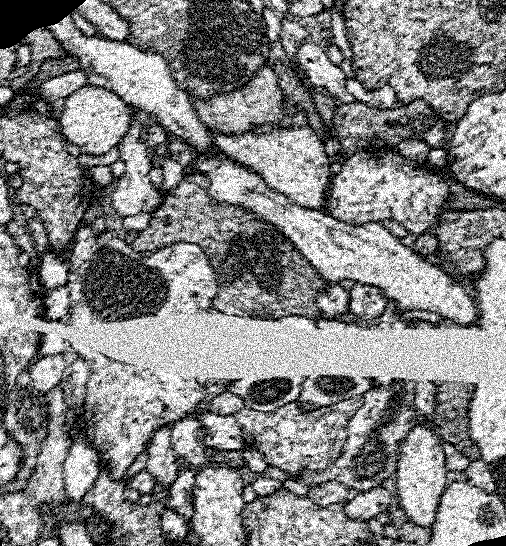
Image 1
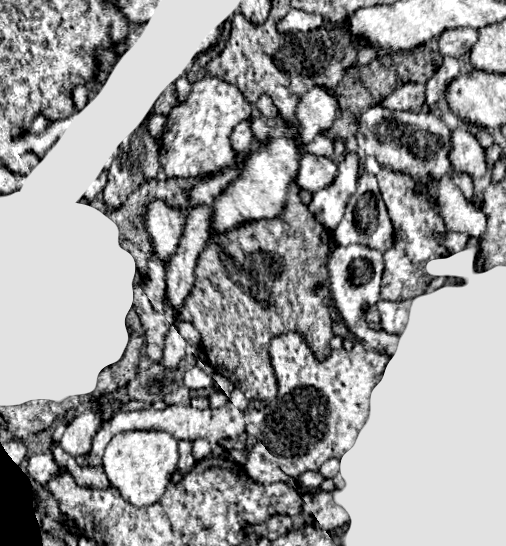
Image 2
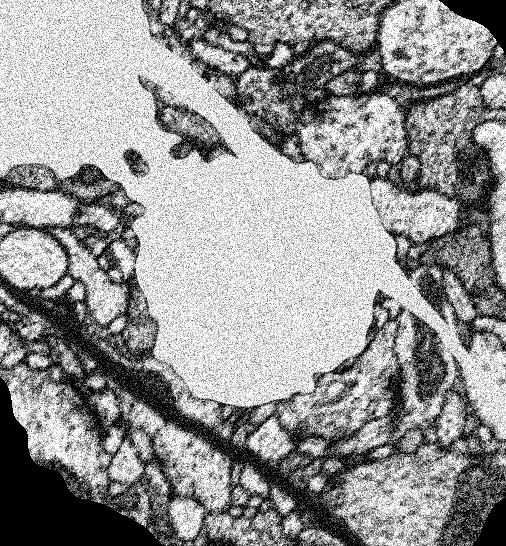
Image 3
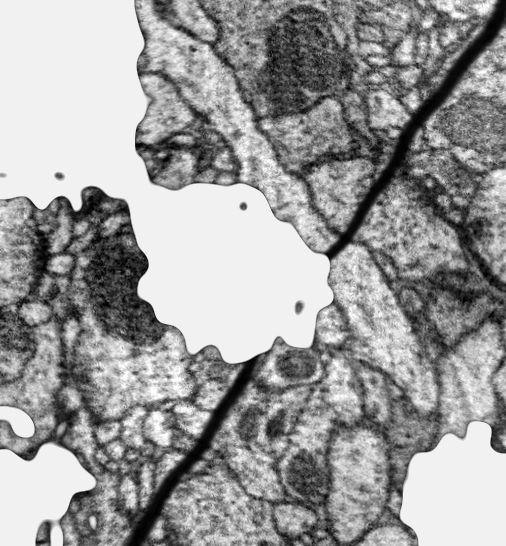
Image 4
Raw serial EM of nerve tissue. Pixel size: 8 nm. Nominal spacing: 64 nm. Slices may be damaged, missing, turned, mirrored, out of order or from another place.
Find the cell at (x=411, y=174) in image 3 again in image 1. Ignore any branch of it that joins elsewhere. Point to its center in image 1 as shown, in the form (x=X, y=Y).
(x=427, y=245)

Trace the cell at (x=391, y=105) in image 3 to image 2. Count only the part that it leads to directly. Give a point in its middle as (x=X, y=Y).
(x=195, y=141)

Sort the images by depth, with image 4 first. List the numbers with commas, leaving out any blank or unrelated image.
4, 1, 3, 2

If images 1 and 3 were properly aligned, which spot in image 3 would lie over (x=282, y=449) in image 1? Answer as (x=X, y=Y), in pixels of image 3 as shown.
(x=338, y=417)

